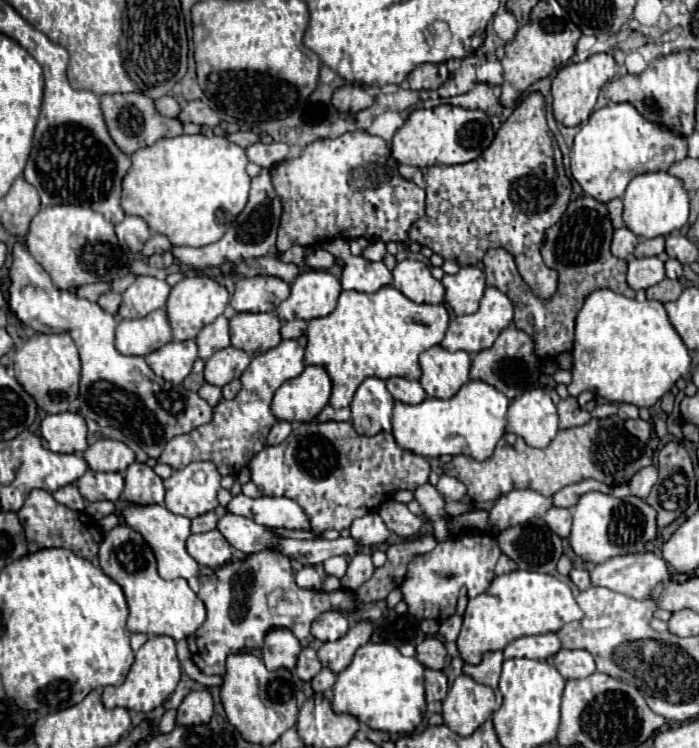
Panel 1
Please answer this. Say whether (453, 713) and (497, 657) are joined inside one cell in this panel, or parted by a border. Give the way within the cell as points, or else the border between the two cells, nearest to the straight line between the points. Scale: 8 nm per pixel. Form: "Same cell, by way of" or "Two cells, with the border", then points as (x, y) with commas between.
Two cells, with the border (464, 673), (468, 676), (473, 677), (475, 681), (478, 681), (478, 684), (484, 684)

